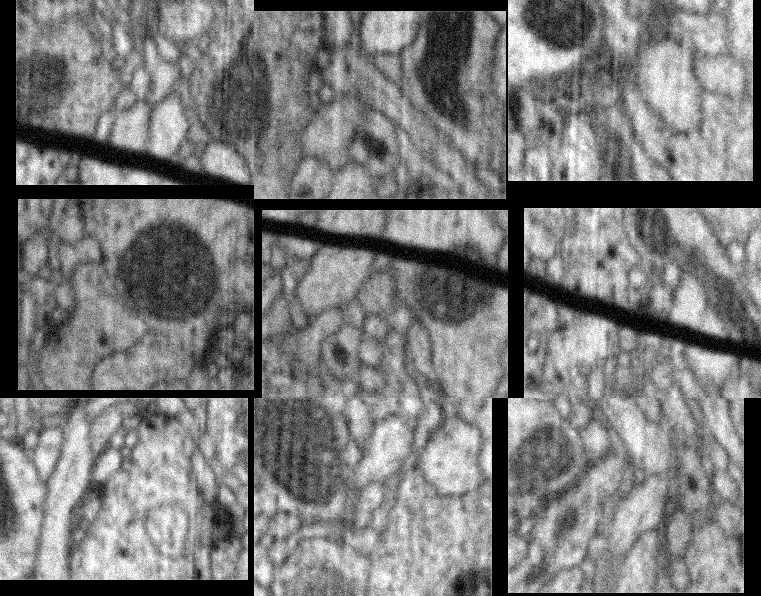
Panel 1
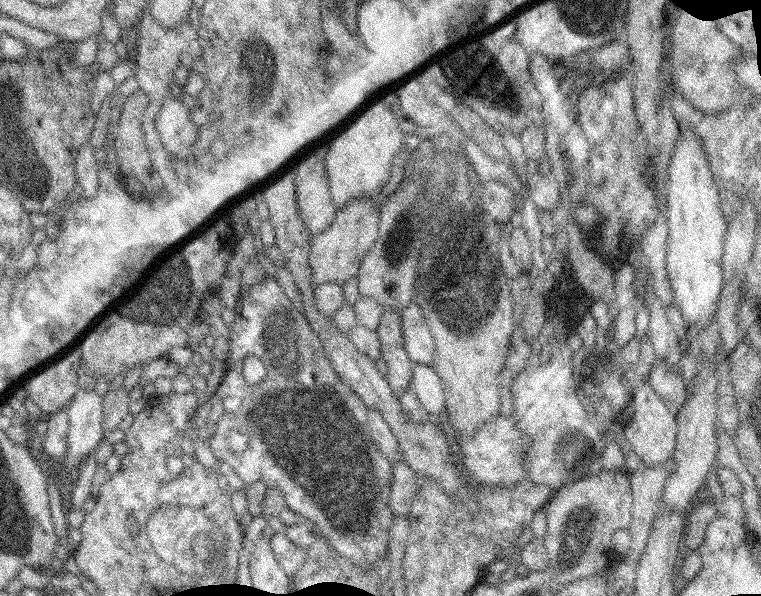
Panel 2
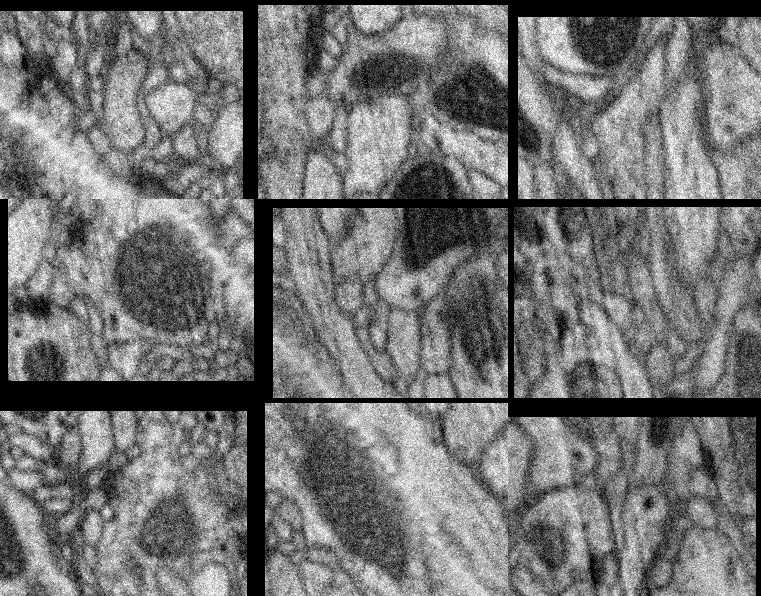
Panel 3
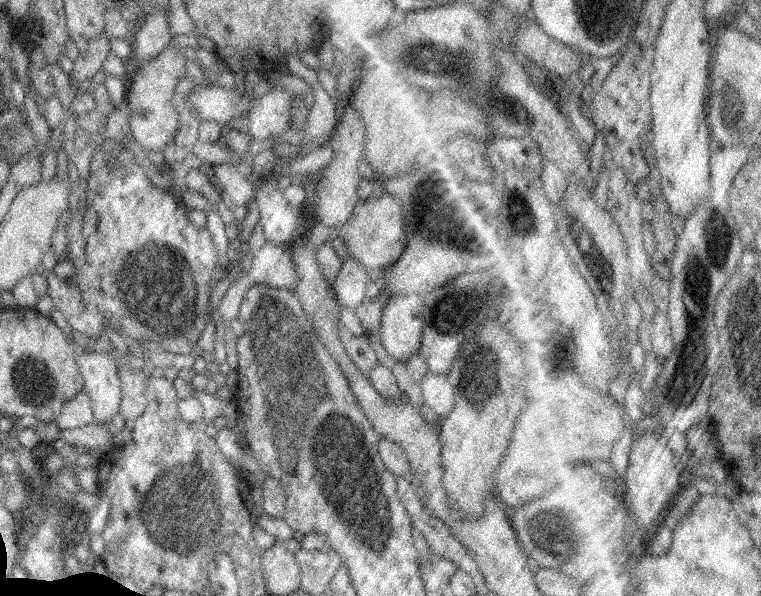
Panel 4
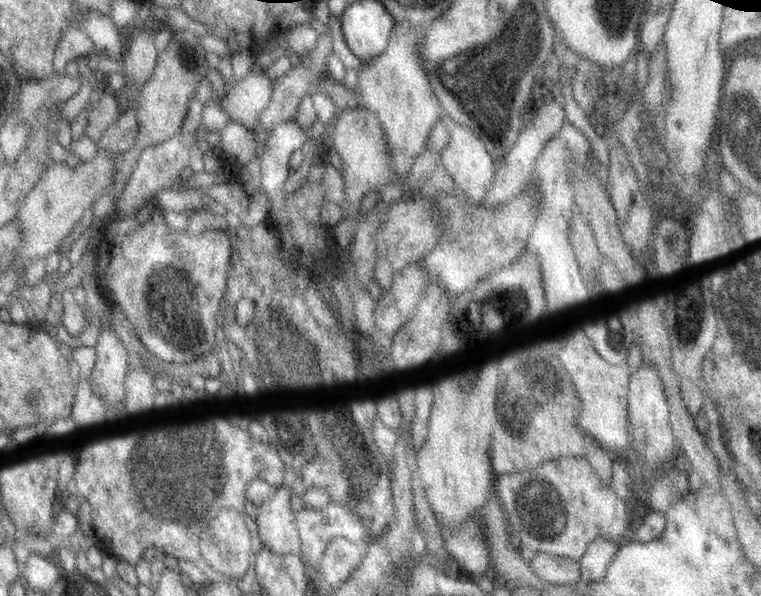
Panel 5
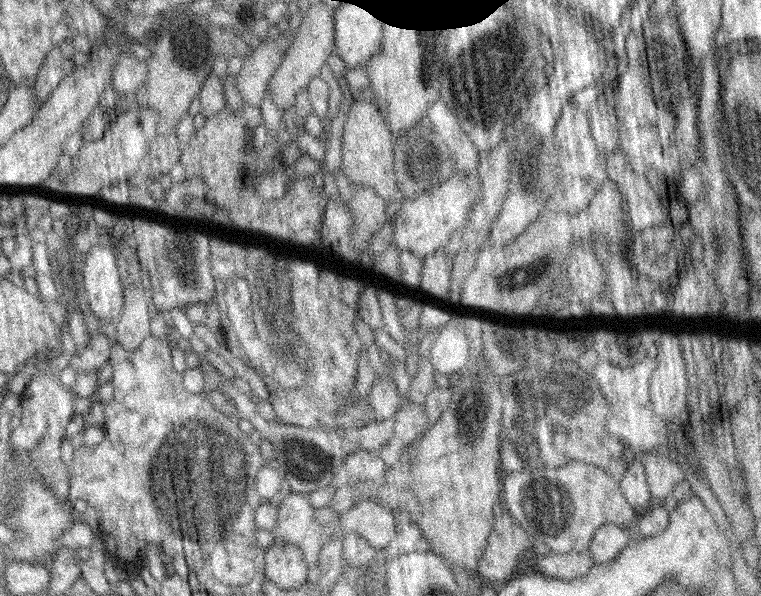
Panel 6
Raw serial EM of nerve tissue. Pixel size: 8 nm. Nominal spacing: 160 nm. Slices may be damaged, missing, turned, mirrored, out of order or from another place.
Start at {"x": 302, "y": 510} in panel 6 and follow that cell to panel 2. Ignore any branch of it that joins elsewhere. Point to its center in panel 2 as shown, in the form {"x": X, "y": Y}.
{"x": 268, "y": 581}

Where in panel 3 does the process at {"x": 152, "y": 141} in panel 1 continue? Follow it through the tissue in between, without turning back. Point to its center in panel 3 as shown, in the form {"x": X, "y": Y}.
{"x": 171, "y": 105}

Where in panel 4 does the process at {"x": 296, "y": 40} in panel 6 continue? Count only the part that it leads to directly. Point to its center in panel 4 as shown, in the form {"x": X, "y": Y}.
{"x": 269, "y": 117}

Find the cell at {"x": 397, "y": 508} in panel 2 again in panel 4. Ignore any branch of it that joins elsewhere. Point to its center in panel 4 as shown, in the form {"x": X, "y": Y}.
{"x": 440, "y": 541}

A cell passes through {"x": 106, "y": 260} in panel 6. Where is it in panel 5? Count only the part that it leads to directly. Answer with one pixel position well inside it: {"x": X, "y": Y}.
{"x": 106, "y": 383}

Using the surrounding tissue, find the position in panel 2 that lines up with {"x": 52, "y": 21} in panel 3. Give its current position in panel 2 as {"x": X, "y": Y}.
{"x": 69, "y": 35}

